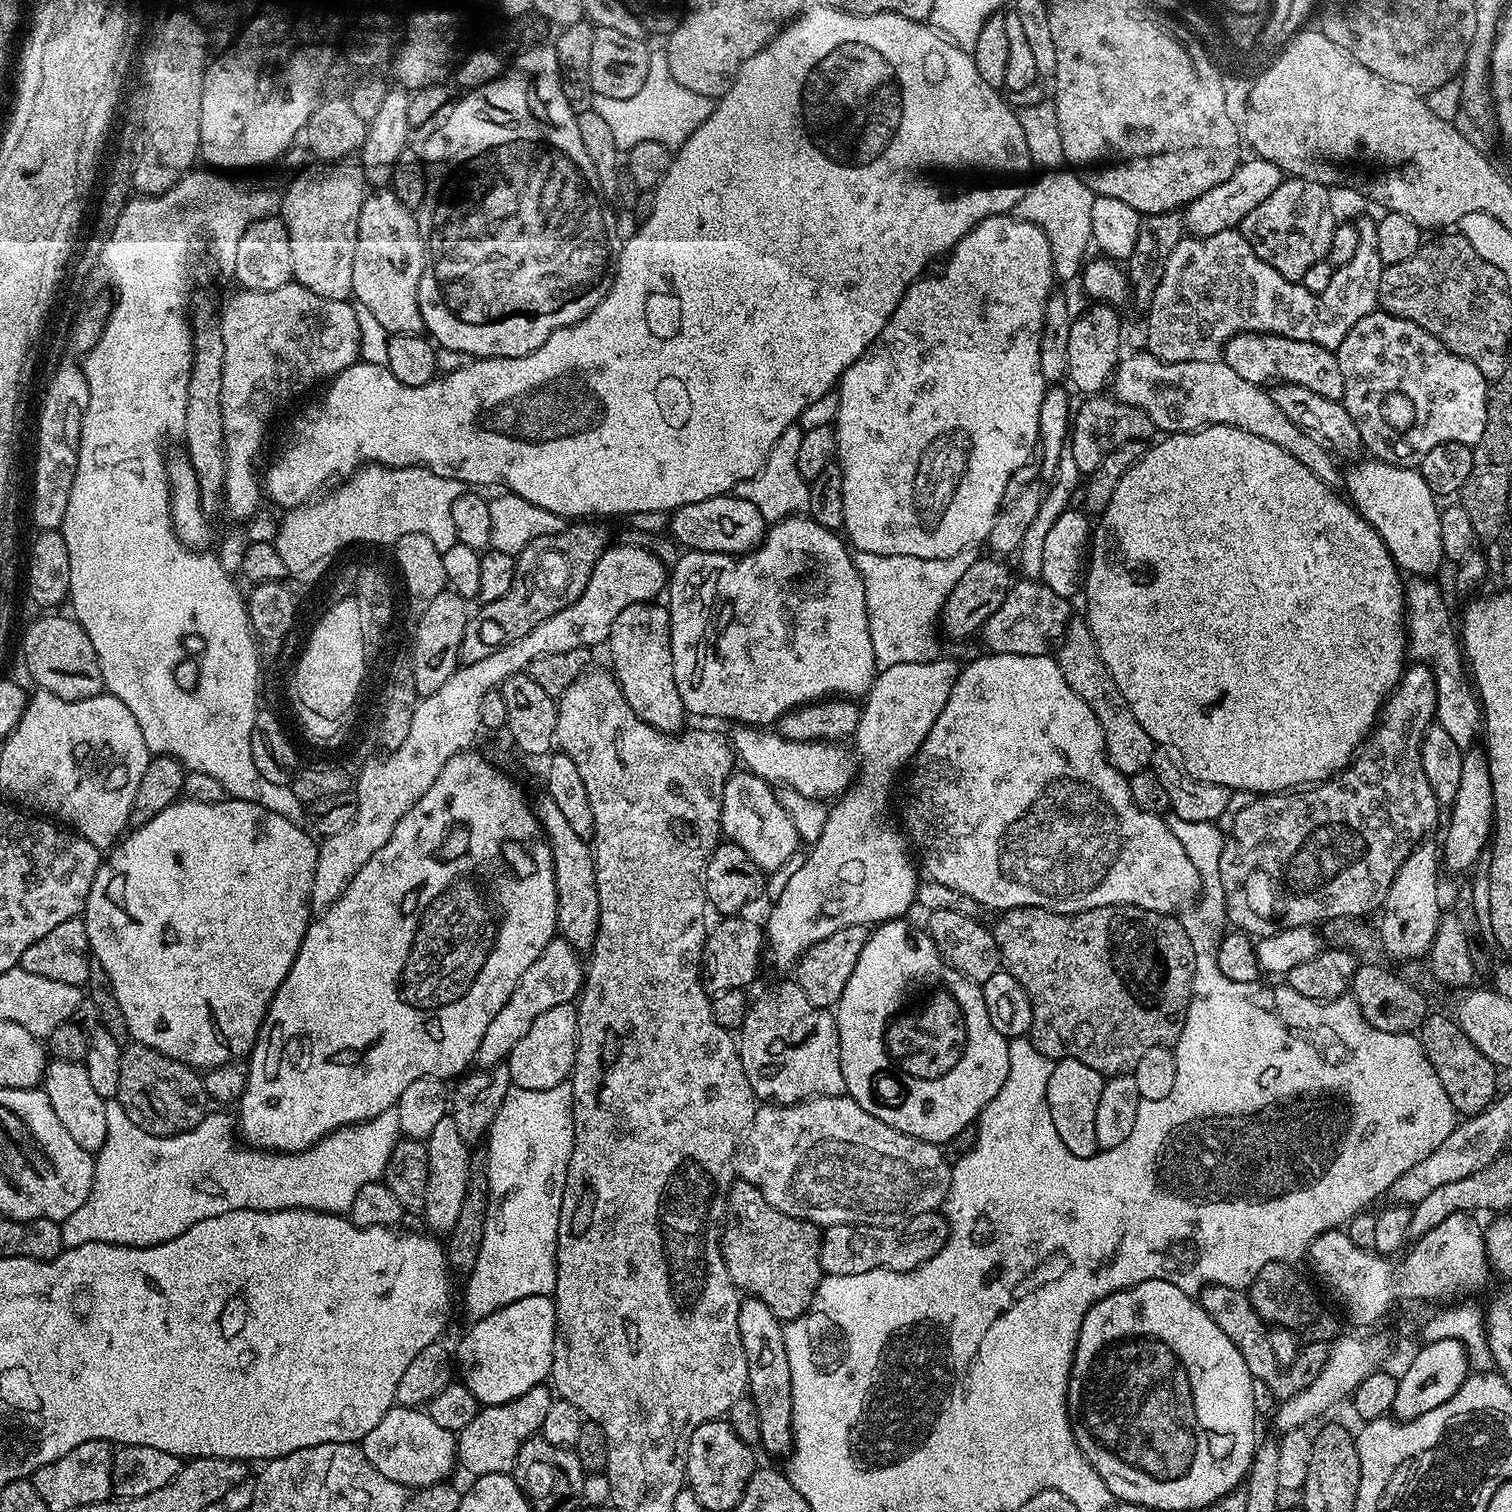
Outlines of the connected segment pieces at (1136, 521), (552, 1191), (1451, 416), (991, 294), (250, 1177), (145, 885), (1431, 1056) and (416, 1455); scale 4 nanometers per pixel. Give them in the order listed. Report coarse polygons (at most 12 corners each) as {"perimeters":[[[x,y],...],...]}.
{"perimeters":[[[1165,435],[1090,540],[1195,780],[1348,767],[1406,667],[1382,538],[1282,446]],[[572,1086],[509,1087],[486,1137],[472,1318],[556,1291]],[[1377,310],[1334,351],[1361,445],[1474,446],[1489,381]],[[991,216],[835,389],[857,552],[983,545],[1033,459],[1050,242]],[[104,1105],[65,1248],[149,1248],[230,1210],[344,1214],[383,1181],[391,1108],[305,1152],[177,1136]],[[181,798],[82,919],[128,1035],[252,1055],[310,923],[318,844]],[[1451,1015],[1418,1030],[1430,1066],[1461,1117],[1497,1099],[1496,1065]],[[393,1405],[360,1441],[380,1474],[442,1484],[456,1436],[421,1409]]]}

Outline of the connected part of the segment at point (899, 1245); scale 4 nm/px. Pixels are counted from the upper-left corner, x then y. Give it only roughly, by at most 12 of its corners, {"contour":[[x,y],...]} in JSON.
{"contour":[[940,1210],[895,1228],[830,1224],[829,1276],[909,1272],[947,1241]]}

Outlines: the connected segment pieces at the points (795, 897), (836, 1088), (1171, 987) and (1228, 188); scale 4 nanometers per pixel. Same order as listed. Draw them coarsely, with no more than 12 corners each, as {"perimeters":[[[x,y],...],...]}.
{"perimeters":[[[959,663],[877,671],[854,783],[768,916],[791,969],[834,930],[914,908],[917,865],[888,813]],[[795,982],[751,1001],[757,1101],[843,1096],[835,1015]],[[1125,904],[1009,908],[1034,1047],[1100,1075],[1175,1045],[1194,946]],[[1269,160],[1241,162],[1183,209],[1191,235],[1239,229],[1286,178]]]}

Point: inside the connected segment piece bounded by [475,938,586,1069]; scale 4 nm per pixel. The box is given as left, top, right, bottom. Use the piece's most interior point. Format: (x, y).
(556, 977)

